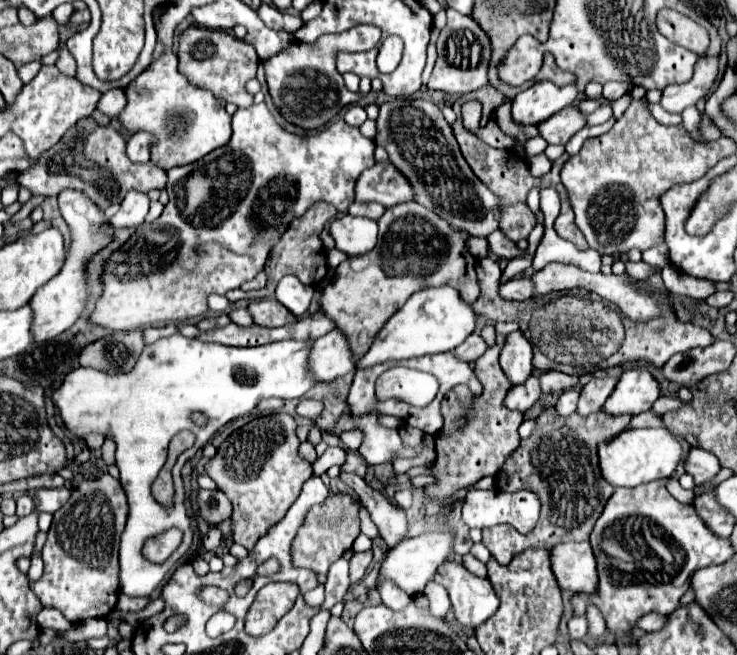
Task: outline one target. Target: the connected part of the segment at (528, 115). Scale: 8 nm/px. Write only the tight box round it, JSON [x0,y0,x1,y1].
[512,82,578,126]

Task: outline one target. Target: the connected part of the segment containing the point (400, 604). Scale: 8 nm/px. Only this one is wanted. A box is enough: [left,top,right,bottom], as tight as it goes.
[378,582,410,610]

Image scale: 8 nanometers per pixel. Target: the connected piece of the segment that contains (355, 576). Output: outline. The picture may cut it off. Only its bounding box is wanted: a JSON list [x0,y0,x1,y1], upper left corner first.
[350,550,372,584]

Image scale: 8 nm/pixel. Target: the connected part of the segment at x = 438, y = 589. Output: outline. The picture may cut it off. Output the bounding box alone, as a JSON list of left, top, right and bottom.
[424,582,450,616]

